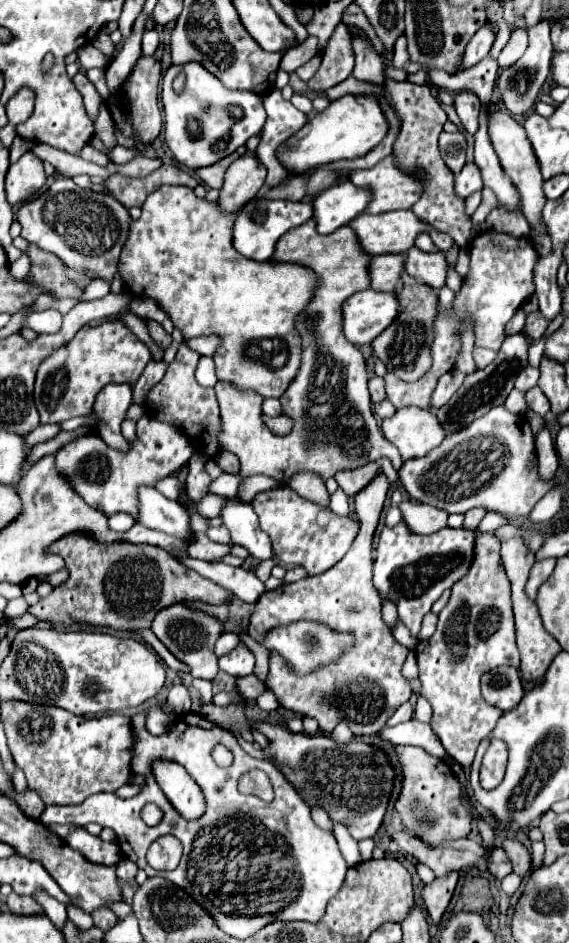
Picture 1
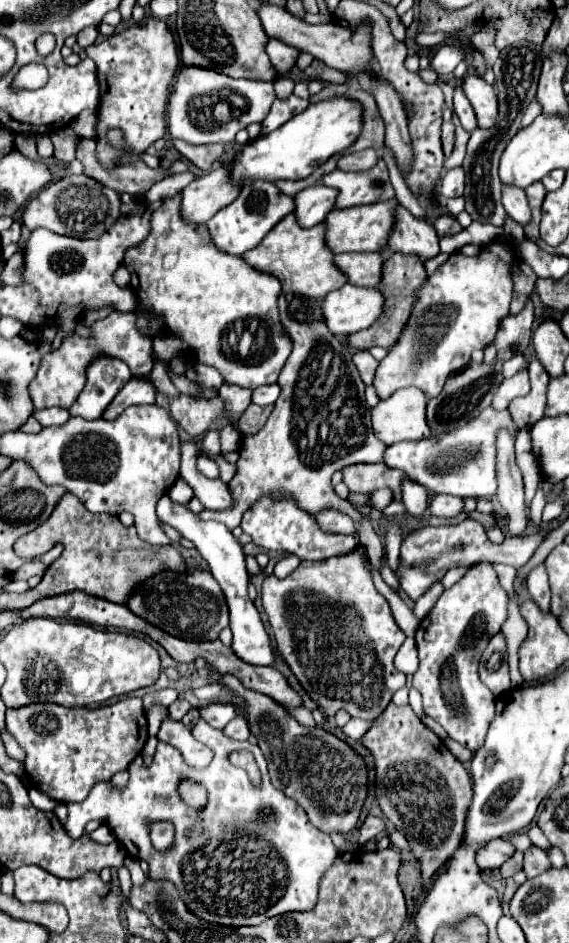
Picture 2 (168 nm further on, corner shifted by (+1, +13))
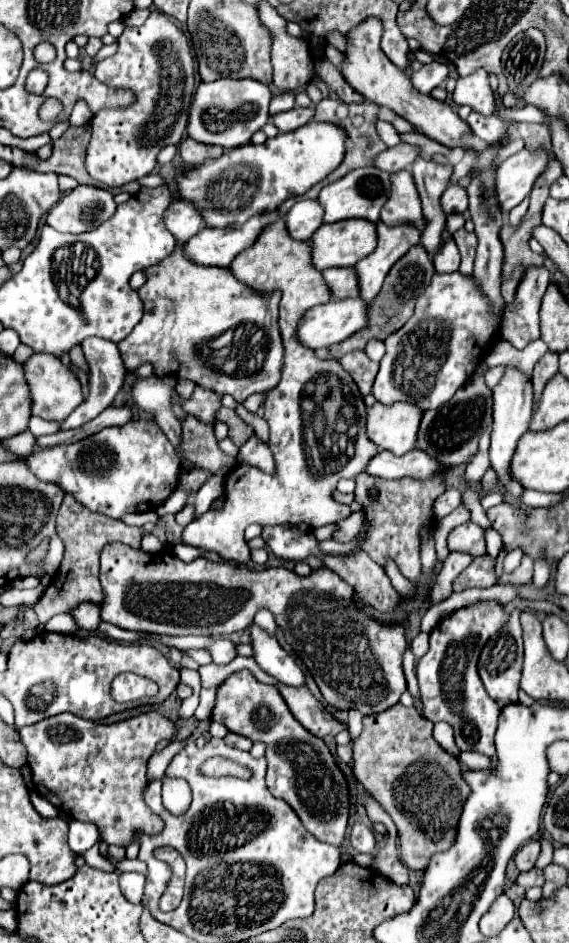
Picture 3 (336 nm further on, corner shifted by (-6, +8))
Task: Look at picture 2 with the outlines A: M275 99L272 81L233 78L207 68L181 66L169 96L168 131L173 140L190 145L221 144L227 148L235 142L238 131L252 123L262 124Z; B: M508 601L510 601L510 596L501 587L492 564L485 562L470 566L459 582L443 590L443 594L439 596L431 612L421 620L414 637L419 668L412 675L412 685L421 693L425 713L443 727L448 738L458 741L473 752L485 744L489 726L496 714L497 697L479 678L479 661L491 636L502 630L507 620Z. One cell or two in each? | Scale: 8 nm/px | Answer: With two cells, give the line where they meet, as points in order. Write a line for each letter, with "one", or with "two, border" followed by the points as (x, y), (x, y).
A: one
B: one

